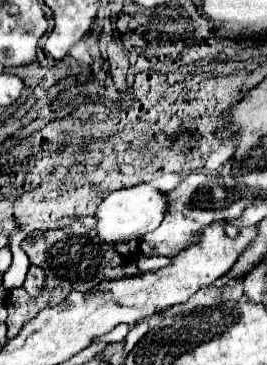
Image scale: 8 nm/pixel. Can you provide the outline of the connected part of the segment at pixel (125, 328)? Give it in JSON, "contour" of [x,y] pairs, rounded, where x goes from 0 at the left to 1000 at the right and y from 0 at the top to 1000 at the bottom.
{"contour":[[[449,888],[431,896],[416,910],[360,926],[360,934],[382,934],[393,940],[449,937],[461,934],[483,910],[483,893],[476,888]]]}

